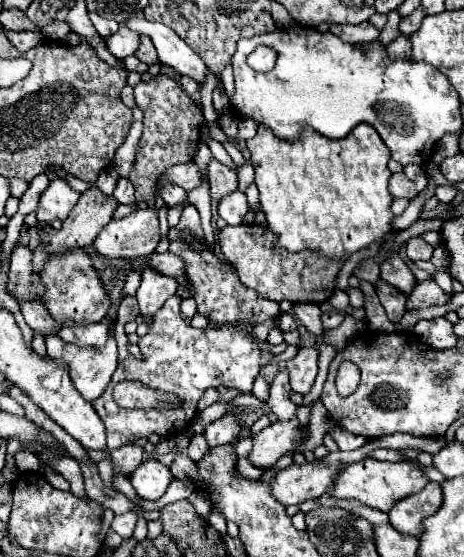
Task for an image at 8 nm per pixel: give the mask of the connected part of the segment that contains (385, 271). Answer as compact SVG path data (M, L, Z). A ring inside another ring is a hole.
M390 253L390 255L382 257L382 261L380 261L380 277L386 283L390 283L390 285L398 287L400 291L404 291L406 295L412 291L412 287L416 283L414 275L410 273L410 269L406 267L406 263L402 261L402 257L398 253Z

